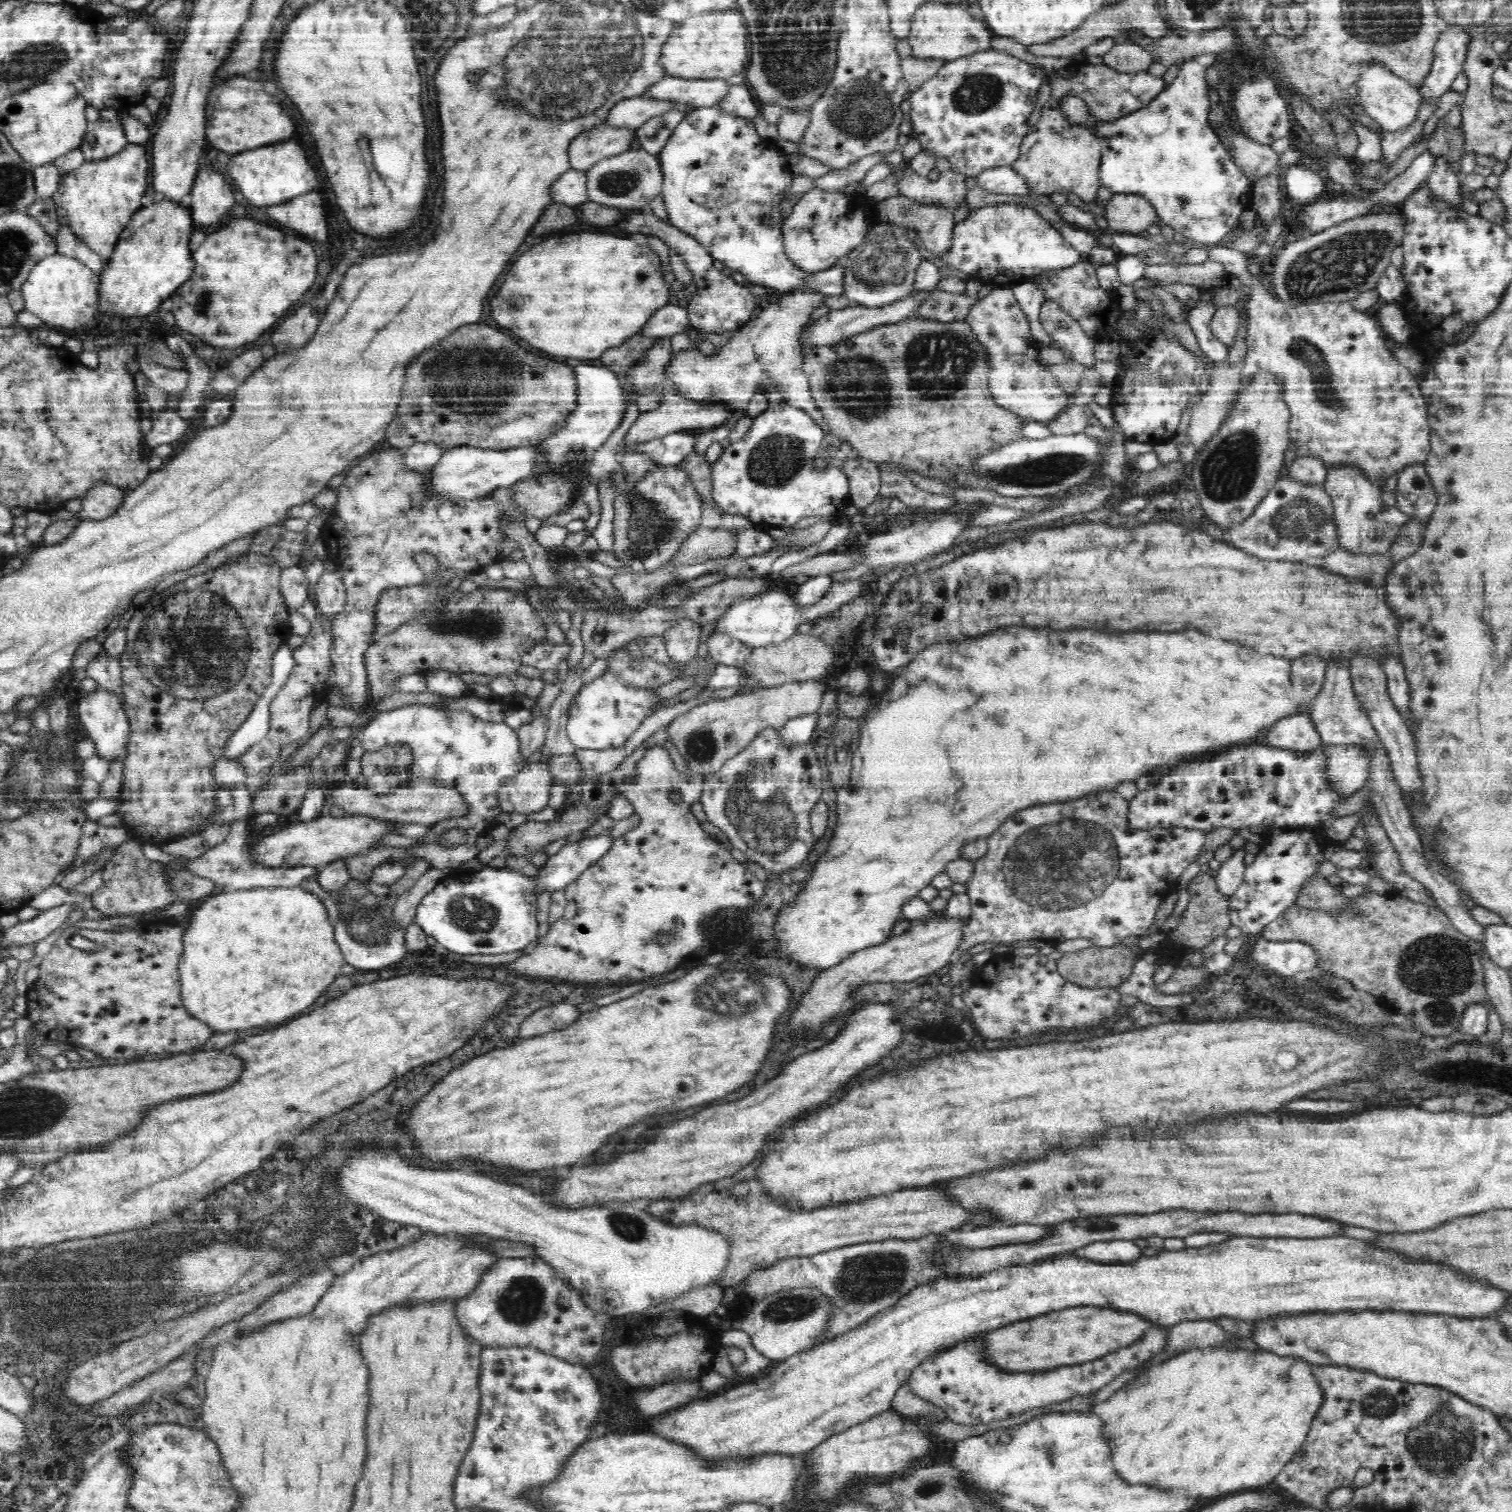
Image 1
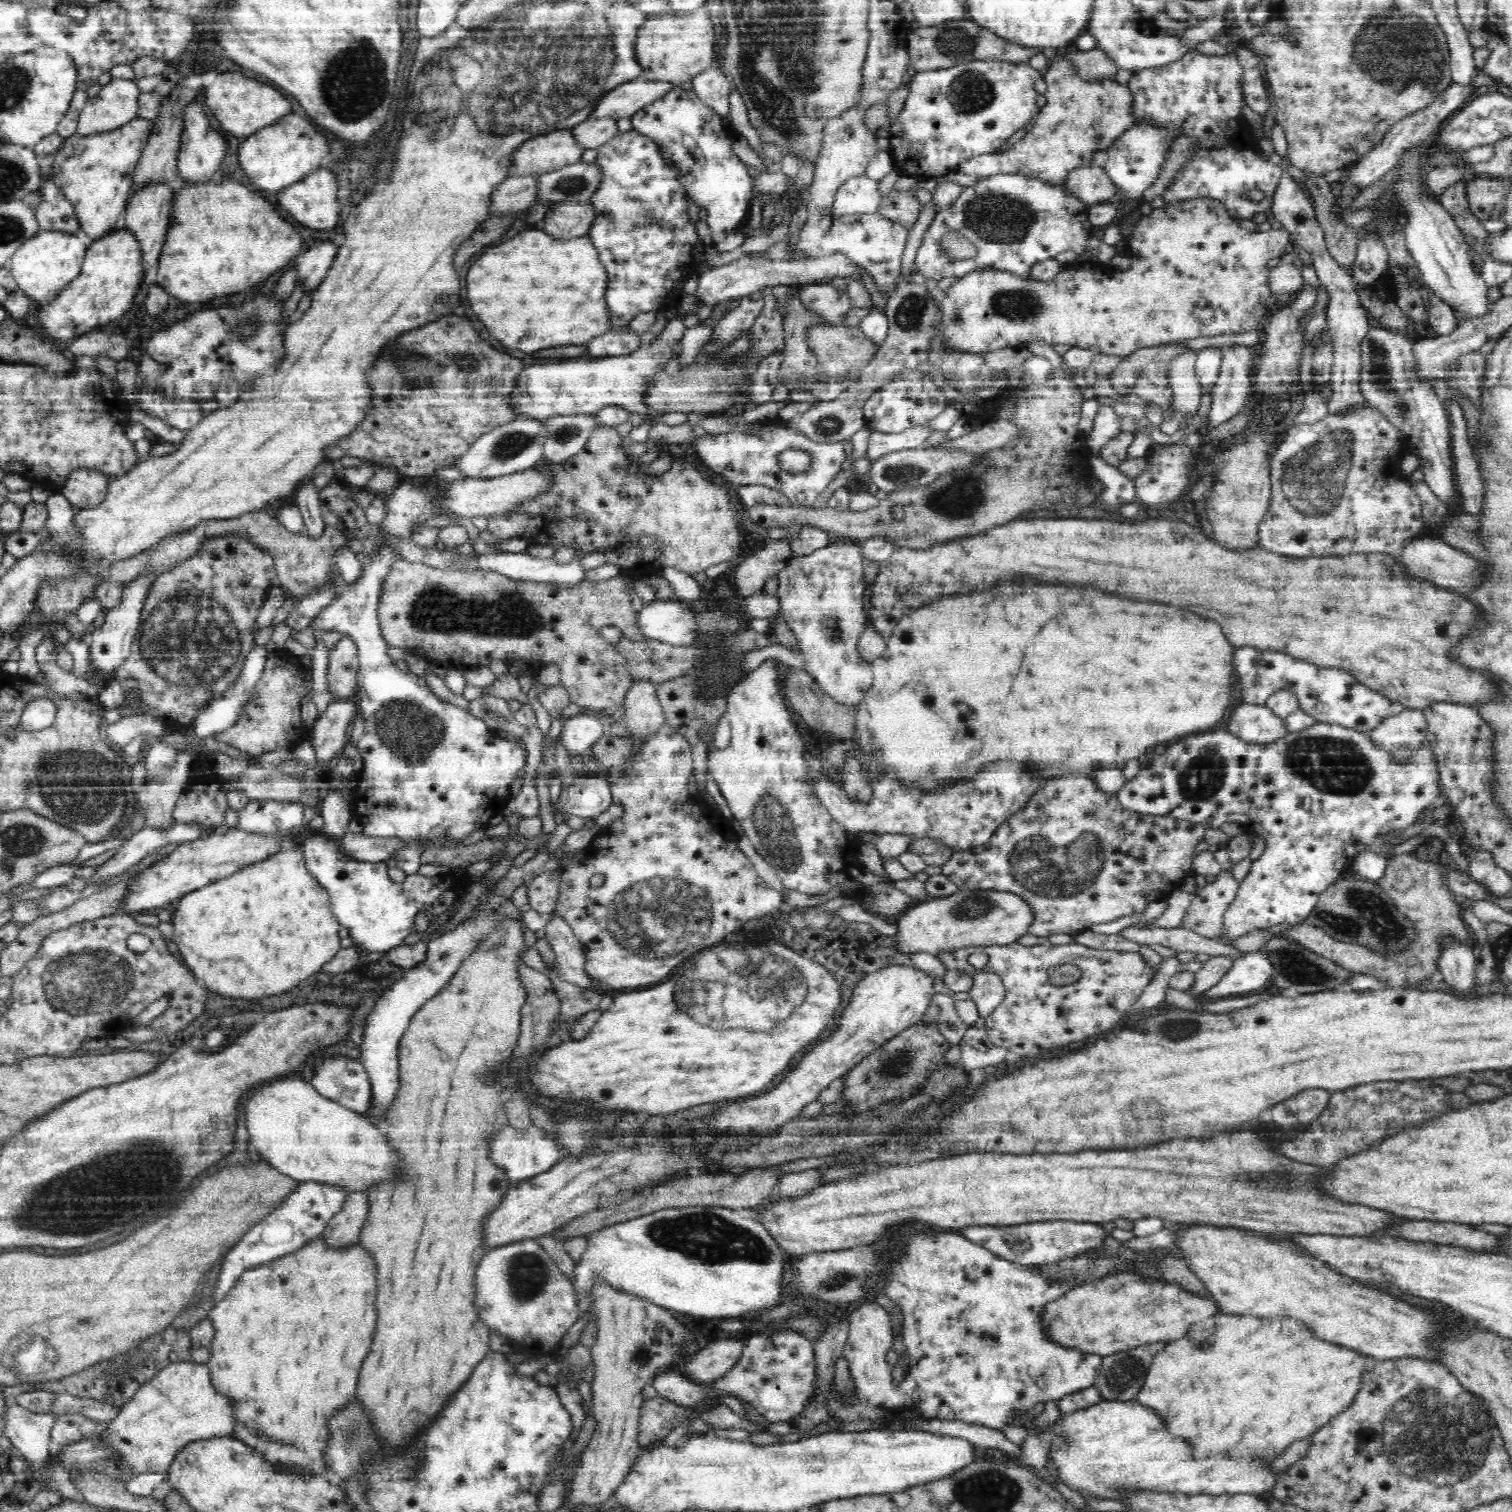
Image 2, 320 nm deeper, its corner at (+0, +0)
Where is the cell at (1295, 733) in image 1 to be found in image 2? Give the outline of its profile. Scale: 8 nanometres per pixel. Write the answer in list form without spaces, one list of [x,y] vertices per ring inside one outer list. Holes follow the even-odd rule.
[[[1240,703],[1224,724],[1224,729],[1234,736],[1254,744],[1270,744],[1282,739],[1289,730],[1285,719],[1276,716],[1268,706]]]

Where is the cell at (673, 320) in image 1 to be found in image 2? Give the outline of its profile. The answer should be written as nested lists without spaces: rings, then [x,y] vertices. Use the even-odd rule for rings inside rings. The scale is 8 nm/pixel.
[[[631,329],[606,331],[603,335],[584,343],[587,357],[601,358],[630,354],[639,348],[640,337]]]

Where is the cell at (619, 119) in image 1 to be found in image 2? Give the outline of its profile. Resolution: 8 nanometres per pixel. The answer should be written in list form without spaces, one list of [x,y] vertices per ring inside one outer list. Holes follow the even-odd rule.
[[[612,117],[588,118],[570,129],[572,136],[584,148],[597,149],[618,133],[617,119]]]

